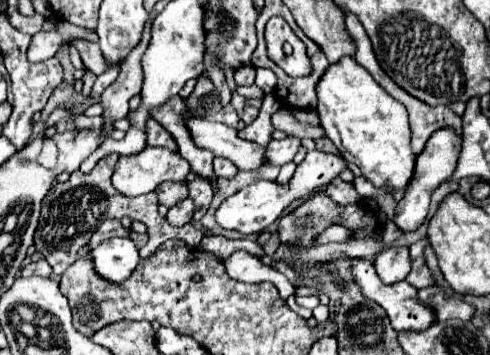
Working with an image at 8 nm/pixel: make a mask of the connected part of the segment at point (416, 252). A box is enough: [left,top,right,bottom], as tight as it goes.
[407,237,433,289]

